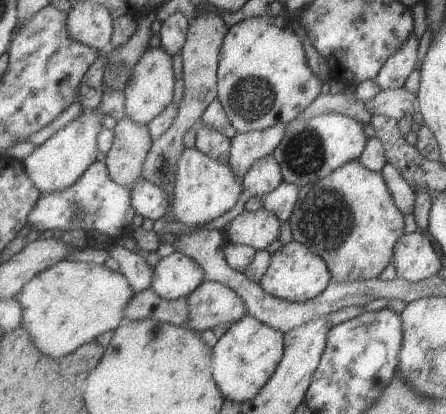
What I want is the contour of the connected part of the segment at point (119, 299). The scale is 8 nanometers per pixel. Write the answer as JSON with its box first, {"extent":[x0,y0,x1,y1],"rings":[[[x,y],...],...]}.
{"extent":[17,260,137,359],"rings":[[[62,260],[60,264],[35,277],[17,295],[24,308],[22,326],[30,330],[34,344],[46,356],[53,359],[68,356],[88,342],[110,331],[116,331],[126,322],[126,308],[130,306],[137,291],[122,272],[114,272],[104,265]]]}

